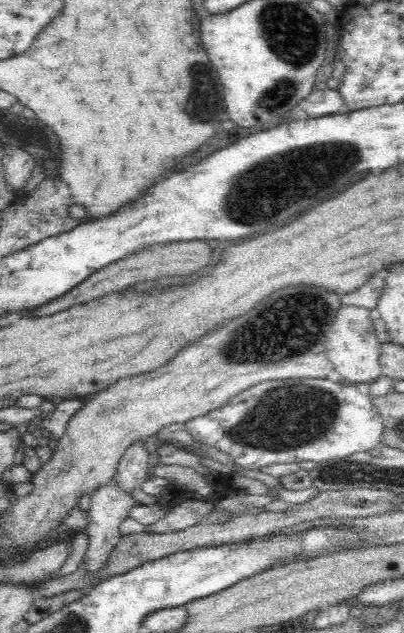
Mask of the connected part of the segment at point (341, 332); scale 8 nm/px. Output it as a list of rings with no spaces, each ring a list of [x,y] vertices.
[[[343,305],[337,312],[331,331],[326,336],[325,351],[334,370],[341,376],[340,382],[358,385],[371,382],[382,375],[379,363],[381,342],[376,335],[375,317],[375,311],[353,305]]]

